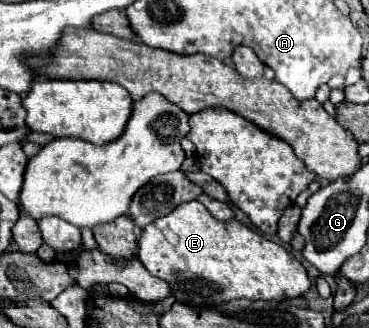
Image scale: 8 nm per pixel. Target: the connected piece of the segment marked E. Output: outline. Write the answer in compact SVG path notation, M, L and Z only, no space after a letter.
M198 202L180 204L168 216L154 220L152 224L144 226L138 238L138 252L136 256L144 264L144 268L166 280L174 288L174 296L184 304L218 304L232 298L248 298L248 300L276 300L282 302L286 298L302 296L310 288L310 278L306 268L280 244L268 240L266 236L258 234L256 230L248 228L244 222L232 220L216 220L210 212Z

